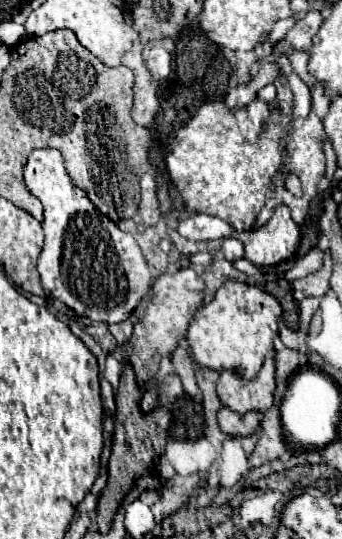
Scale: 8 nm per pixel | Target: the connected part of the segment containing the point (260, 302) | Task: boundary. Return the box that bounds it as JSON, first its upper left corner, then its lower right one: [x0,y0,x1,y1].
[187,278,283,380]

